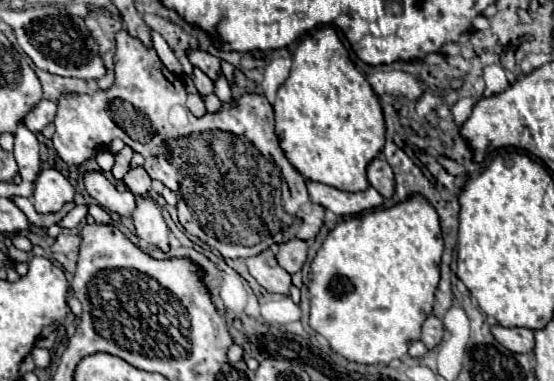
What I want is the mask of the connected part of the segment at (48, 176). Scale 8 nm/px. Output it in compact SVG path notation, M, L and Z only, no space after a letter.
M43 168L35 180L33 206L37 212L57 212L65 202L71 202L75 196L73 184L55 168Z

